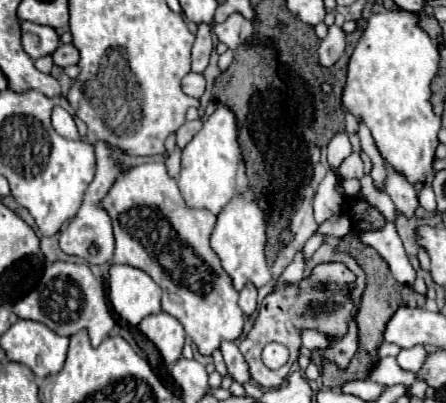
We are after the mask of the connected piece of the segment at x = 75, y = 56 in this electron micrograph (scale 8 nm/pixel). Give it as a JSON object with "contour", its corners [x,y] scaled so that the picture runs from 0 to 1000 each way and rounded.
{"contour":[[[137,109],[114,139],[119,139],[119,154],[137,169],[177,154],[177,124],[164,109]]]}

